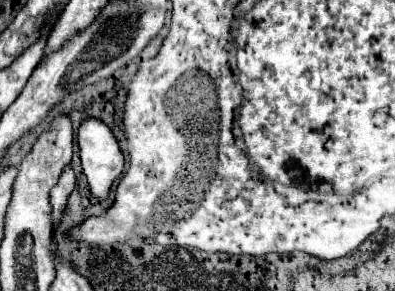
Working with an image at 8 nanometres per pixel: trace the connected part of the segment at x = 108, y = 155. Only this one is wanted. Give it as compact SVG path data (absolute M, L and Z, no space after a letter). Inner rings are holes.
M88 117L78 127L82 169L94 197L106 199L114 179L124 169L124 155L114 131L98 117Z

